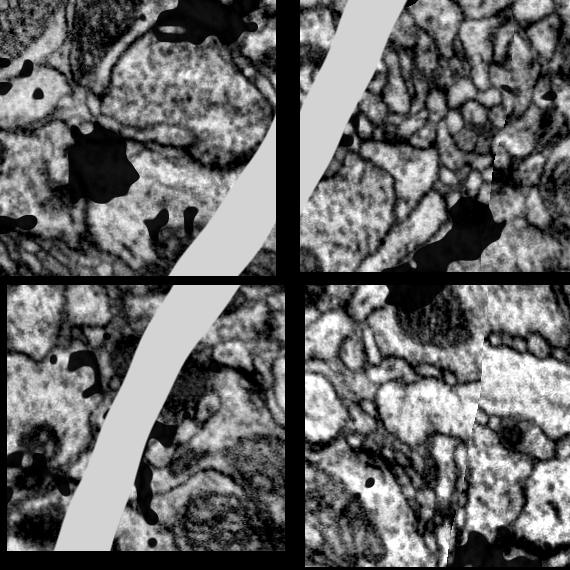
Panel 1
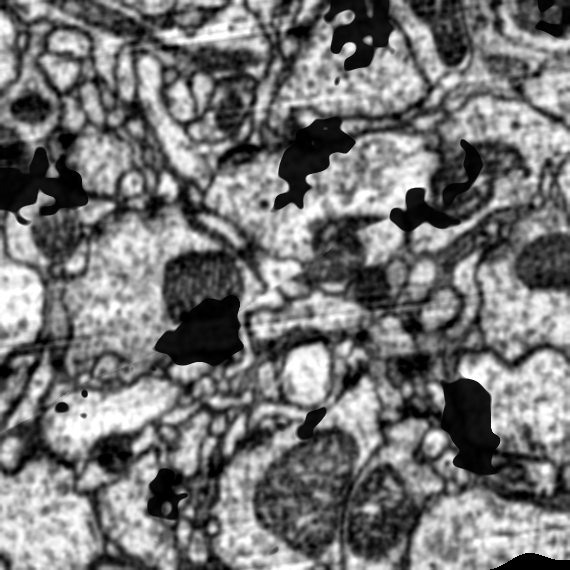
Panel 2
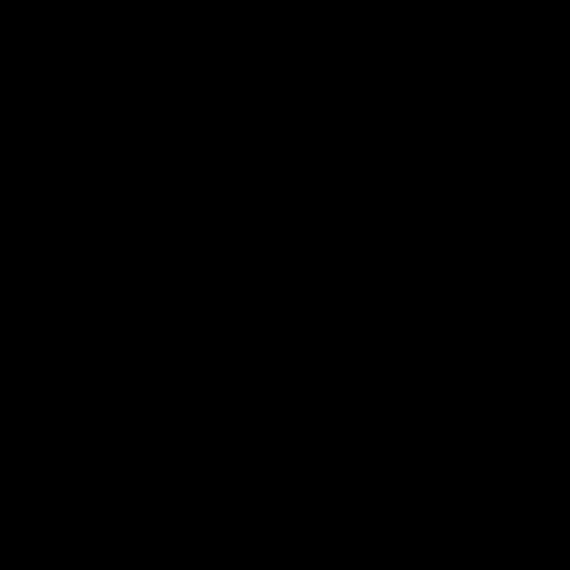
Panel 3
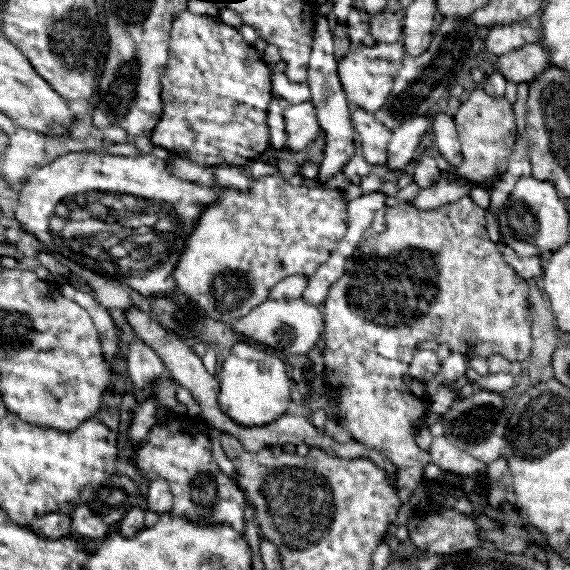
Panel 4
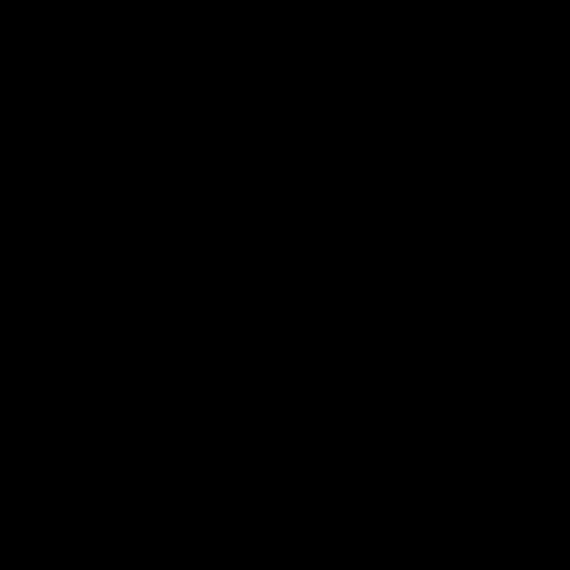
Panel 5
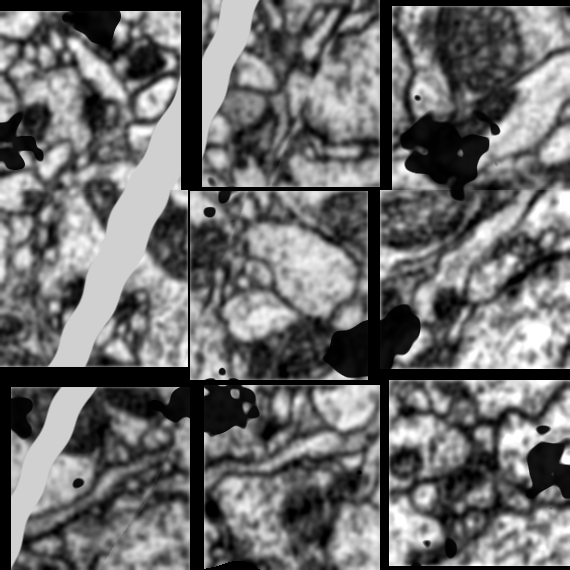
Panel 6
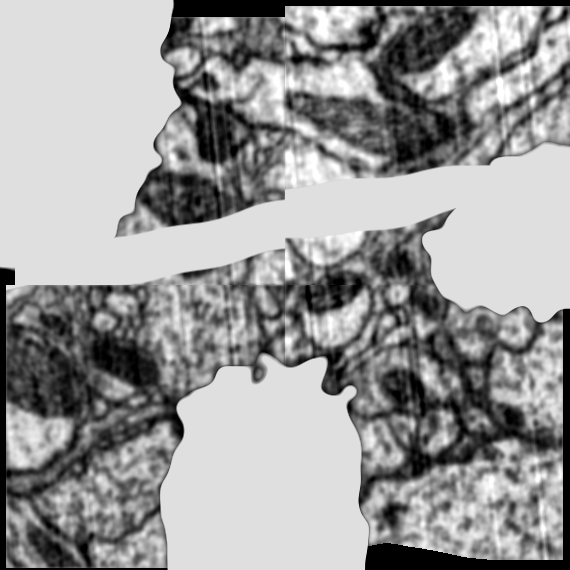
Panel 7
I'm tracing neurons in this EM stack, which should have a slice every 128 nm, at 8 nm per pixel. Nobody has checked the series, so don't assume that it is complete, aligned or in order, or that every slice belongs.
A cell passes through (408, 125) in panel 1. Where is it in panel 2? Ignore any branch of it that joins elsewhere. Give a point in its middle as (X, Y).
(180, 105)

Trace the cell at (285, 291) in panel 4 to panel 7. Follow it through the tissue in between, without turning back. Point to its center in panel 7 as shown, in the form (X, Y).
(275, 178)

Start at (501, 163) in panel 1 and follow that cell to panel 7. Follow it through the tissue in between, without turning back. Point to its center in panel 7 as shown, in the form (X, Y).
(349, 116)

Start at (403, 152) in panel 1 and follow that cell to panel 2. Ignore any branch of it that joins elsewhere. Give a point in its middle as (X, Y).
(194, 162)

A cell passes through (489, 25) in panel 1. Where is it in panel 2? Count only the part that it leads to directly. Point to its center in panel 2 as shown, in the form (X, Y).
(124, 71)

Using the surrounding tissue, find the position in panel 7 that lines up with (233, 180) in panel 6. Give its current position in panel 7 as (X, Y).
(214, 131)

